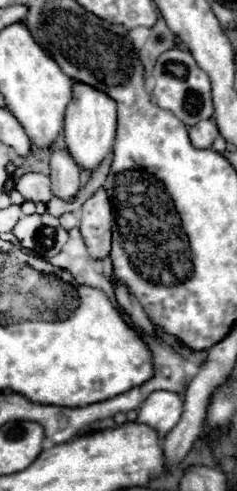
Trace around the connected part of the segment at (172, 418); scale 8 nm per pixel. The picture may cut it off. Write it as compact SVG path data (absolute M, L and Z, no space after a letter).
M153 391L149 399L139 409L139 421L159 431L159 437L165 437L179 421L183 411L183 401L173 391Z

